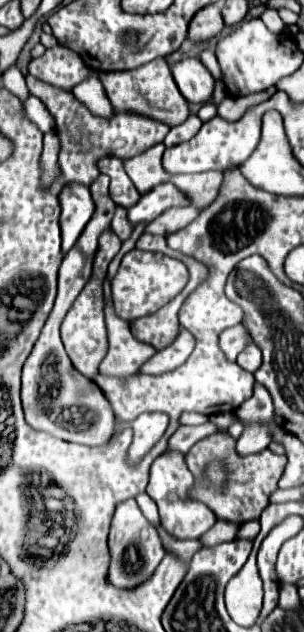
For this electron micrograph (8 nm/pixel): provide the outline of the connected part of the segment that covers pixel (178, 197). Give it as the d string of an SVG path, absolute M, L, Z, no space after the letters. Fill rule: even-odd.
M166 182L142 194L138 204L128 208L128 220L134 228L140 222L150 224L152 220L156 220L160 214L164 214L170 208L186 208L186 206L190 206L190 200L174 184Z

